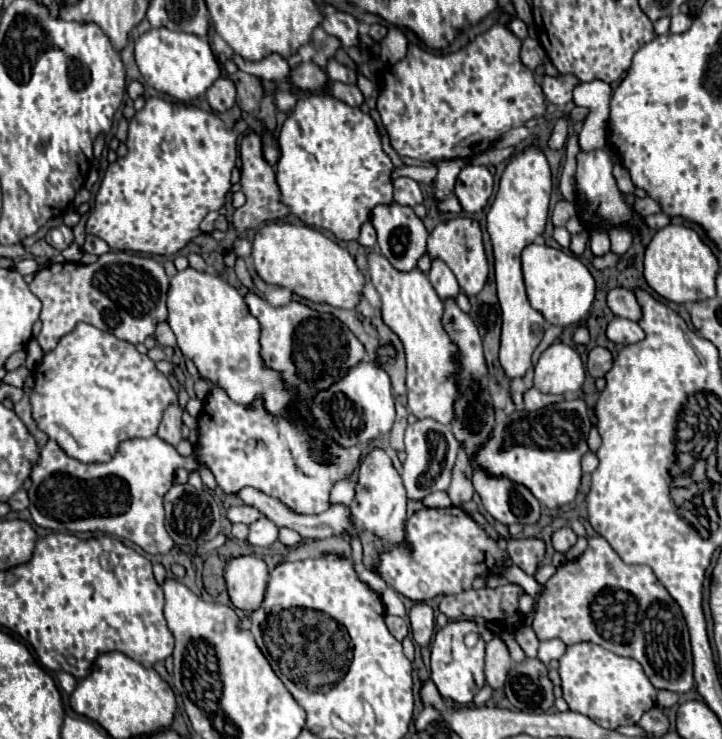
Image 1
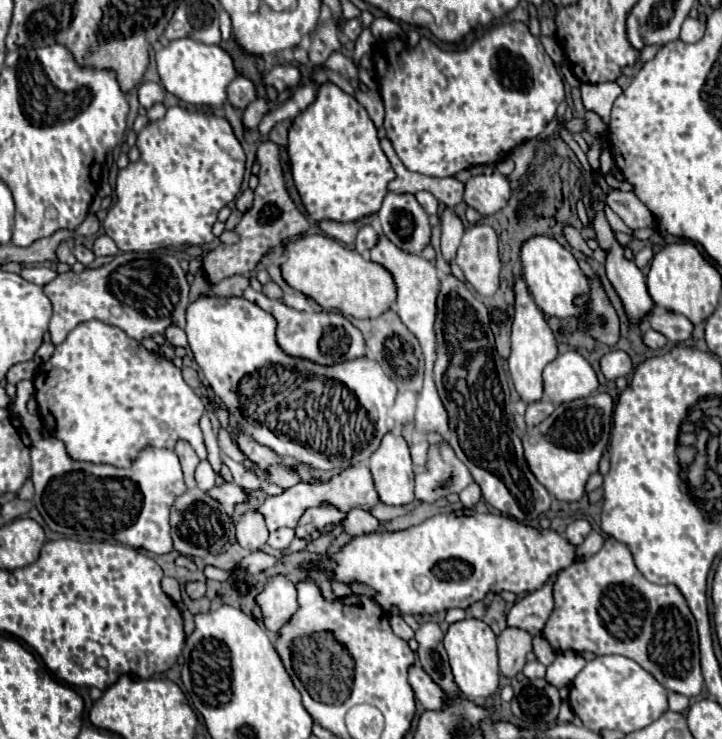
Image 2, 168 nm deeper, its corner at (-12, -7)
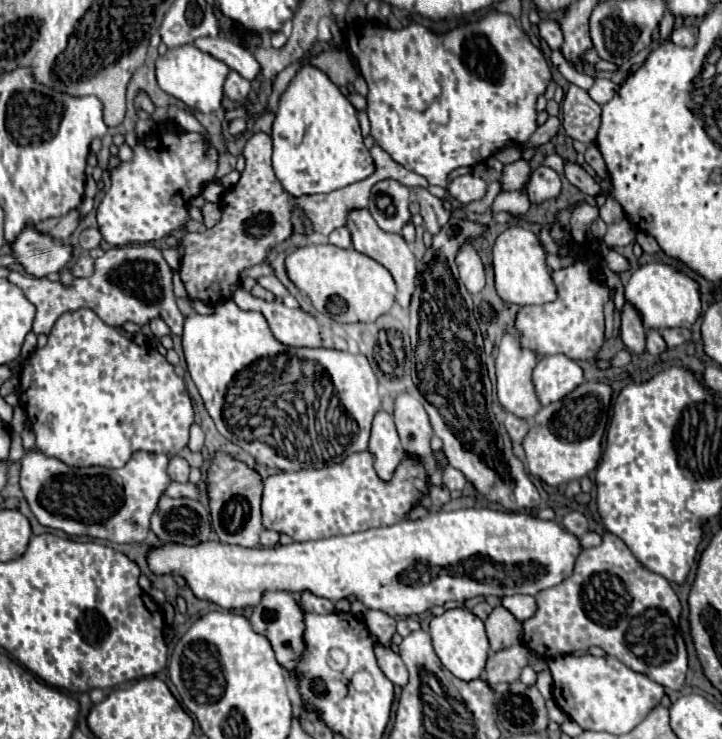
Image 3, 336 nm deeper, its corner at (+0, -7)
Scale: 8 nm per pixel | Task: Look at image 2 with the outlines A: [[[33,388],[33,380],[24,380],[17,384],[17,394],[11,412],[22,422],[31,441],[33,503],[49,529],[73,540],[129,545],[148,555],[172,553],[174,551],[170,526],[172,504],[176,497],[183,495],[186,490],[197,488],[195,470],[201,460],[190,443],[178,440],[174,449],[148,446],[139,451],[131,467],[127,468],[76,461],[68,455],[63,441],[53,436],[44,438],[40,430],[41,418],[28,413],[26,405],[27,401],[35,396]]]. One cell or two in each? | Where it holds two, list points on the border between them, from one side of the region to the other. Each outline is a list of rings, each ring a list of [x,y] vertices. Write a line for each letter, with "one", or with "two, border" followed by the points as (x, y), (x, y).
A: two, border (173, 449), (178, 457), (182, 478), (187, 489)

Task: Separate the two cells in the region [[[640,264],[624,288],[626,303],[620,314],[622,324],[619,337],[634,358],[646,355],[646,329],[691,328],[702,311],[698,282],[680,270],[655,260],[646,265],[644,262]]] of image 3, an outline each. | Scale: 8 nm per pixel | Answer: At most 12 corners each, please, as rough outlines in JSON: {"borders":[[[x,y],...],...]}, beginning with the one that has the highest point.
{"borders":[[[655,260],[624,288],[644,327],[691,328],[698,282]],[[626,302],[619,337],[634,358],[646,355],[646,328]]]}

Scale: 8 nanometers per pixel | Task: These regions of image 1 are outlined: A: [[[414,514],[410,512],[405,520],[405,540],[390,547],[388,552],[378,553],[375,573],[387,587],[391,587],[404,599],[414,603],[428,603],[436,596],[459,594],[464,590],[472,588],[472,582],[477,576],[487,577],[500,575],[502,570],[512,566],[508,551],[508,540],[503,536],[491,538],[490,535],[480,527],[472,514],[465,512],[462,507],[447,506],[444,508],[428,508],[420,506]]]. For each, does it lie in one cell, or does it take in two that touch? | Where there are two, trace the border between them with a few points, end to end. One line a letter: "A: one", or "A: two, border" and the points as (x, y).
A: one

